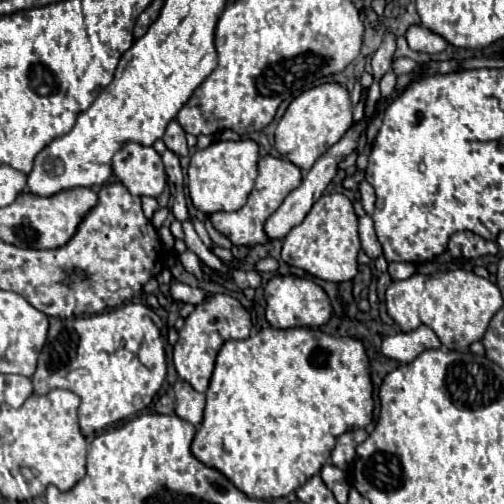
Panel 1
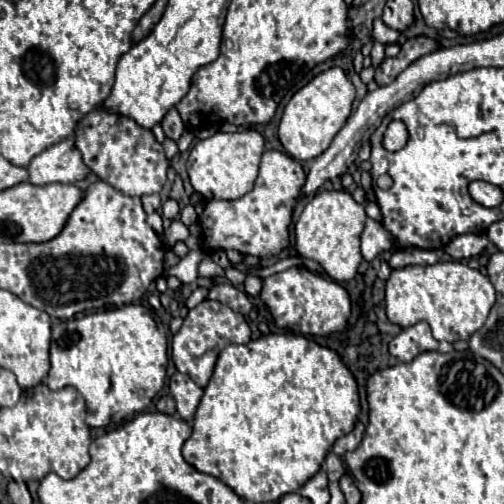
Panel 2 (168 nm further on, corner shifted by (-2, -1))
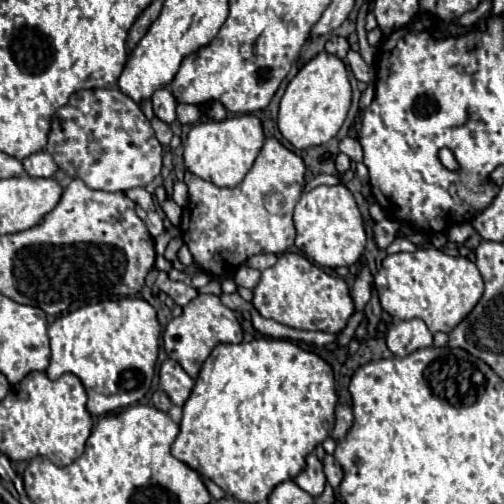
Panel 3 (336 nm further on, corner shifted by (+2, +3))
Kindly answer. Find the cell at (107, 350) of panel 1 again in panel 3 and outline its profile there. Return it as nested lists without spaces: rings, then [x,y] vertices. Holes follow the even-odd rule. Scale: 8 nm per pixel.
[[[121,297],[85,305],[57,317],[49,327],[51,363],[45,373],[49,379],[59,379],[65,373],[77,375],[89,397],[87,411],[97,417],[107,415],[139,403],[149,391],[159,355],[159,335],[157,313],[143,298]]]

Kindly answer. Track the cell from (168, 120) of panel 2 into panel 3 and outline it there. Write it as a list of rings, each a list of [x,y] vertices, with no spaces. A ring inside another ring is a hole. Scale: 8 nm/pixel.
[[[159,89],[159,91],[155,91],[151,101],[153,101],[153,111],[155,111],[155,117],[157,117],[157,119],[165,121],[167,125],[171,125],[171,123],[177,119],[177,113],[175,113],[177,101],[175,101],[175,97],[171,95],[169,89]]]

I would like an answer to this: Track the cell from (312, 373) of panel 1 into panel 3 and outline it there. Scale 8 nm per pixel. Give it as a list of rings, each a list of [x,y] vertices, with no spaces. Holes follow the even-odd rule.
[[[259,337],[259,339],[253,339],[249,343],[237,343],[237,345],[221,343],[207,357],[207,361],[205,361],[205,365],[203,365],[203,369],[199,373],[199,379],[195,381],[191,397],[183,405],[183,419],[181,419],[181,425],[179,425],[181,431],[179,431],[177,439],[175,439],[175,443],[171,445],[171,453],[179,461],[183,461],[191,469],[195,469],[199,475],[203,475],[203,477],[211,479],[213,483],[217,483],[225,493],[231,493],[233,499],[247,501],[247,503],[259,503],[259,501],[265,501],[269,497],[269,493],[279,483],[291,481],[295,475],[299,475],[305,469],[307,455],[313,453],[315,447],[319,443],[323,443],[329,437],[331,429],[335,427],[335,405],[337,403],[339,403],[339,393],[335,391],[335,377],[333,377],[333,369],[329,367],[329,363],[323,361],[319,355],[301,349],[293,341],[289,341],[289,339],[273,339],[273,337]]]

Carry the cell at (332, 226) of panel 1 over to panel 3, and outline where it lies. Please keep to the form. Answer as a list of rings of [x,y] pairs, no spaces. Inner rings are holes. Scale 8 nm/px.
[[[319,185],[303,193],[293,213],[297,239],[295,247],[321,267],[349,267],[359,261],[365,249],[365,225],[357,203],[345,185]]]

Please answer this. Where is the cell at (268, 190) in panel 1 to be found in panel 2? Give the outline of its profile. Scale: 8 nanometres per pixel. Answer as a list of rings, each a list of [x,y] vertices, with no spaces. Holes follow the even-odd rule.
[[[265,151],[255,187],[247,195],[233,201],[207,199],[203,203],[203,213],[197,219],[203,251],[213,253],[235,249],[241,255],[255,257],[279,255],[289,247],[289,225],[293,221],[293,211],[299,203],[303,183],[305,173],[299,161],[283,151]]]

